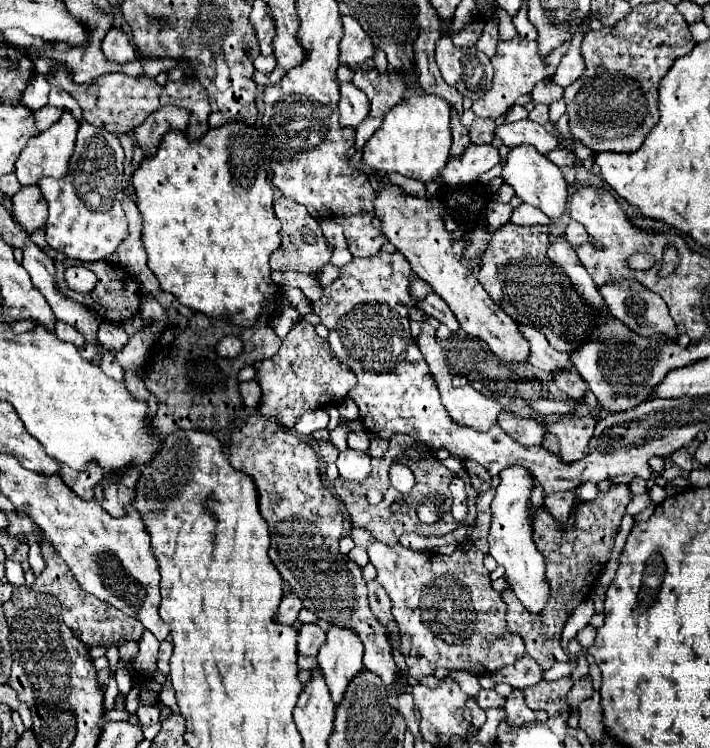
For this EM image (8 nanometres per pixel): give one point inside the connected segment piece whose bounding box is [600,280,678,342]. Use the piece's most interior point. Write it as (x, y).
(644, 312)

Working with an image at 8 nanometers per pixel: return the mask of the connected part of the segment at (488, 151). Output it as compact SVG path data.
M470 144L460 158L450 158L442 178L448 186L464 186L476 180L480 174L492 170L502 158L492 144Z

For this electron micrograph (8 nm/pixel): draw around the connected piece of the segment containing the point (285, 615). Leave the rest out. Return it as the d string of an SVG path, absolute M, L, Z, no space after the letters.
M290 592L288 596L282 598L280 606L278 606L278 612L276 612L276 622L278 624L288 624L288 626L294 626L294 622L298 620L298 612L302 610L302 600Z

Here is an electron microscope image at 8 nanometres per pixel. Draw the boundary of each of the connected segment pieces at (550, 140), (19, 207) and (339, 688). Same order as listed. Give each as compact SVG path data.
M518 120L512 124L502 124L496 128L496 136L504 142L504 146L520 146L529 144L534 146L540 154L548 154L556 148L556 136L552 132L546 132L544 126L532 122L532 120Z
M24 186L18 194L12 196L12 216L26 230L28 236L44 226L48 218L48 202L40 196L38 186Z
M330 626L326 644L320 648L316 658L324 672L334 706L344 698L344 692L352 678L356 678L364 670L362 652L364 648L354 632L342 626Z

